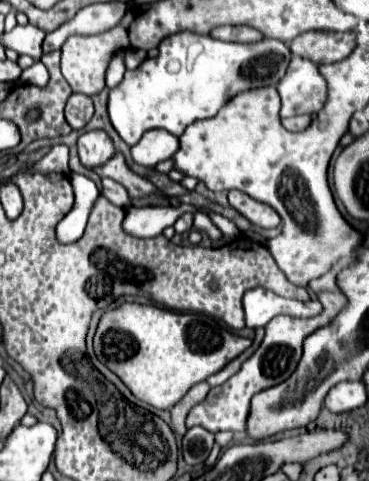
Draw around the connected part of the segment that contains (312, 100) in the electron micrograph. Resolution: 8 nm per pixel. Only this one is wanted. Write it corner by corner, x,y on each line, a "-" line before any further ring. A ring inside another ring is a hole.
292,57
284,79
278,83
282,99
280,117
296,115
318,115
324,109
328,87
318,67
302,57

